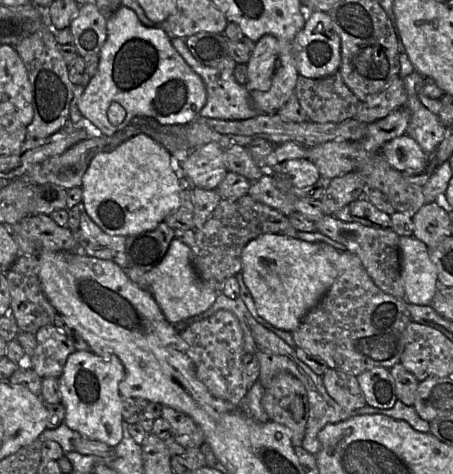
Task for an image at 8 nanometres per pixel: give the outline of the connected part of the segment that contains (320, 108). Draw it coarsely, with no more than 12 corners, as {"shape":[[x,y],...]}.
{"shape":[[339,72],[299,75],[294,94],[307,120],[339,123],[360,105]]}

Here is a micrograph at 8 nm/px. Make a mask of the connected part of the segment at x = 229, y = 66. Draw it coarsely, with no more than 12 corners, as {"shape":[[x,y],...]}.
{"shape":[[171,39],[203,80],[207,100],[199,116],[246,120],[259,112],[246,85],[234,78],[228,55],[215,66],[199,63],[185,39]]}

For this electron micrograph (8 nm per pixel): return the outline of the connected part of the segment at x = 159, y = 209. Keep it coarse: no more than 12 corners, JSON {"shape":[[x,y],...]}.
{"shape":[[145,134],[82,178],[104,232],[151,231],[180,205],[172,155]]}

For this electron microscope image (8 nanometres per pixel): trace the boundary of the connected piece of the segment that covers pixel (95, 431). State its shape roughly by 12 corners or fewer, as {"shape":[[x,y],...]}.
{"shape":[[71,353],[58,383],[66,425],[122,439],[116,355]]}

